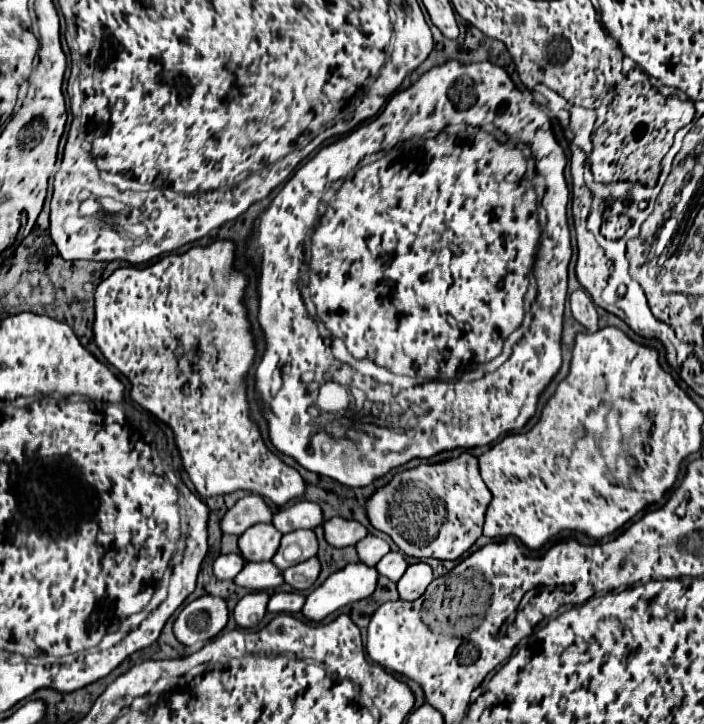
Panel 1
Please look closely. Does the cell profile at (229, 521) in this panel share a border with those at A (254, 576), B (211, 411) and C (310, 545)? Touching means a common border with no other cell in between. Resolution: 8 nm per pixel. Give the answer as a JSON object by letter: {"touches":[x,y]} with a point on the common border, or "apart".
{"A":"apart","B":{"touches":[256,493]},"C":"apart"}

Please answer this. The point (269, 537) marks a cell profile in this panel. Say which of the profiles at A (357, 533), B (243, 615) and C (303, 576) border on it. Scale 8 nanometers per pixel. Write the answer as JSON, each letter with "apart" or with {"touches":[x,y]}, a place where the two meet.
{"A":"apart","B":"apart","C":"apart"}

